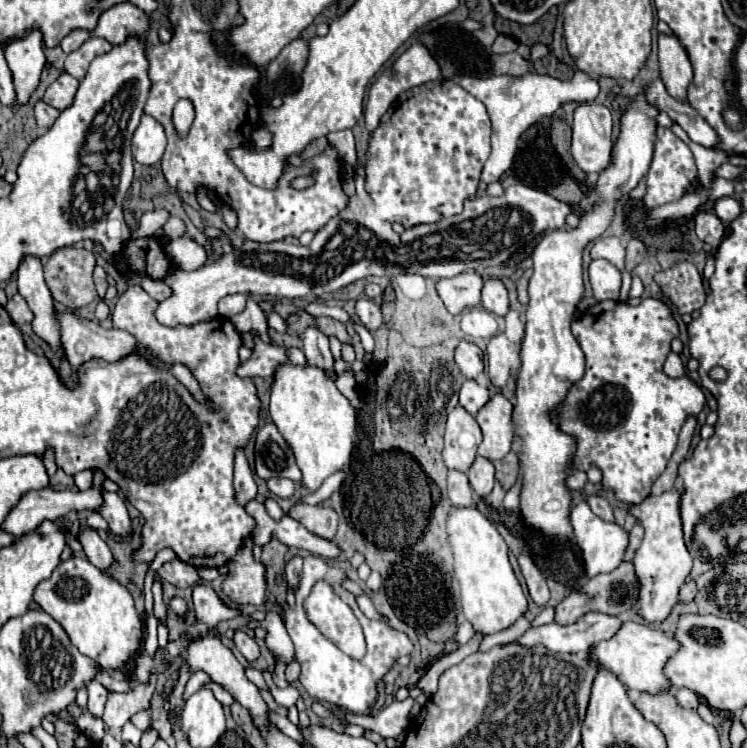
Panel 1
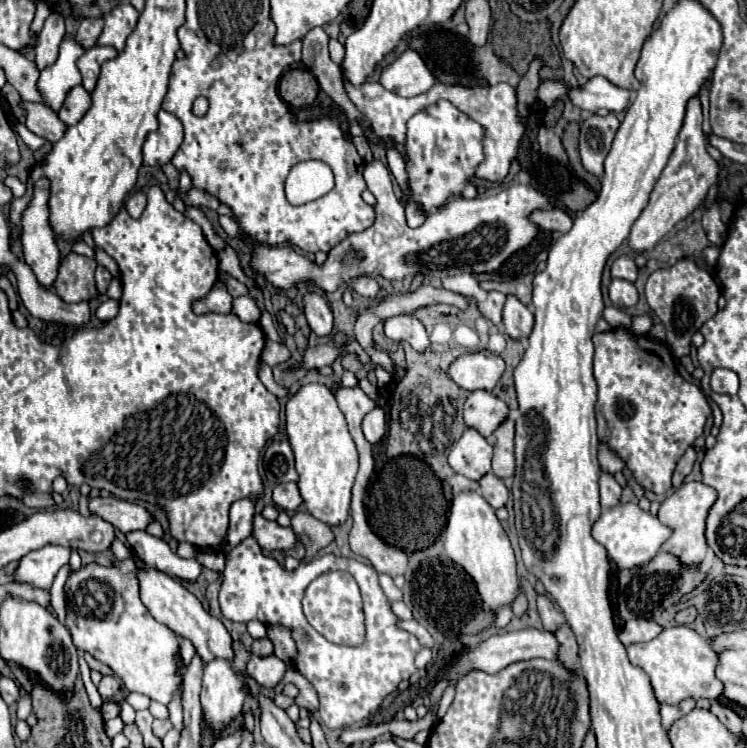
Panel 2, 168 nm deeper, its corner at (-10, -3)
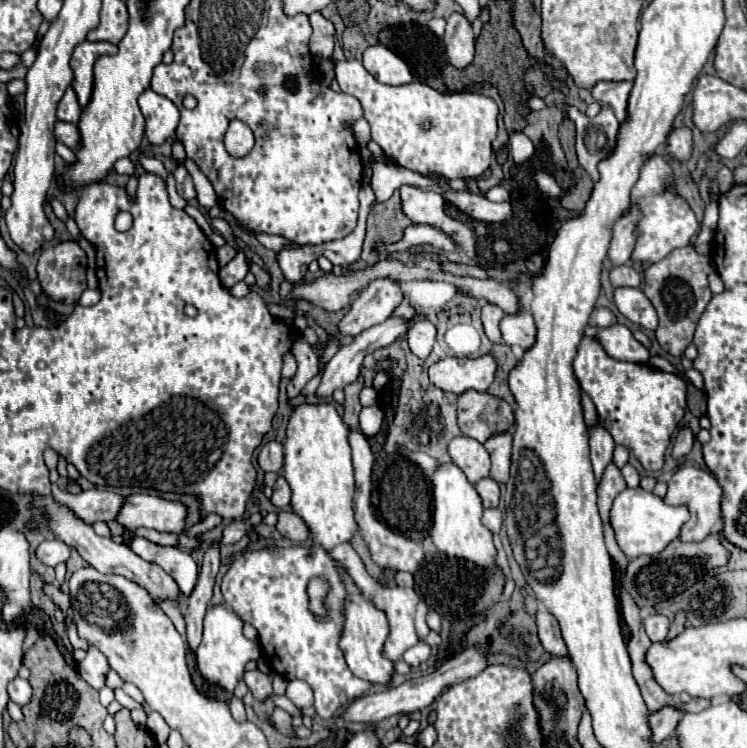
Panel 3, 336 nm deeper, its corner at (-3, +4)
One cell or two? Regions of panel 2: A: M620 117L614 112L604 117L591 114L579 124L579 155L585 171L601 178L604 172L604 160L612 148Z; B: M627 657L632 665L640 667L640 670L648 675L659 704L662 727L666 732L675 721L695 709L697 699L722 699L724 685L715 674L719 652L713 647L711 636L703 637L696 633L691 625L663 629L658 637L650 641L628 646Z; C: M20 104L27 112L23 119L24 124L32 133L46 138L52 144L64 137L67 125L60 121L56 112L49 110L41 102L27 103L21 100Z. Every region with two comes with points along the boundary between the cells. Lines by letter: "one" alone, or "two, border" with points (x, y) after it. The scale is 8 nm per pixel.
A: one
B: two, border (695, 700), (693, 698), (684, 698), (676, 704), (663, 702), (659, 704)
C: one

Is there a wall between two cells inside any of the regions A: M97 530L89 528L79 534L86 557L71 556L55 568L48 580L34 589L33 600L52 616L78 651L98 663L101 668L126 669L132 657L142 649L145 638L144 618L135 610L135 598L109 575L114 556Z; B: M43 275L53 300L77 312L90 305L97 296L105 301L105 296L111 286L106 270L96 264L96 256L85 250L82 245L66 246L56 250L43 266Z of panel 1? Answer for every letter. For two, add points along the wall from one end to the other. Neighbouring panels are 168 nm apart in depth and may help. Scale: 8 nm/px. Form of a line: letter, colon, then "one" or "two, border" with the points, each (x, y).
A: two, border (86, 556), (93, 565), (108, 575)
B: two, border (97, 265), (92, 272), (92, 278), (98, 295)

